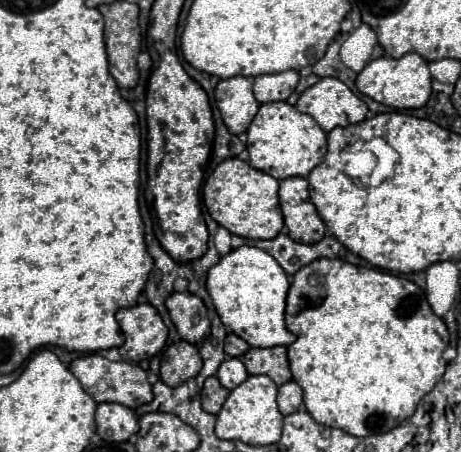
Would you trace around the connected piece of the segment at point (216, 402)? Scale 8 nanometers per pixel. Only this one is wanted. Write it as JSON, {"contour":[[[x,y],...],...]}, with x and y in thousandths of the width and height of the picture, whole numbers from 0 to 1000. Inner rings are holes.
{"contour":[[[453,832],[440,850],[440,863],[436,863],[440,907],[453,916],[475,916],[492,876],[497,876],[497,863],[484,858],[466,832]]]}

